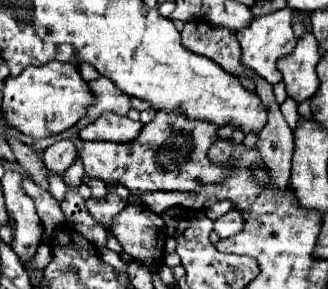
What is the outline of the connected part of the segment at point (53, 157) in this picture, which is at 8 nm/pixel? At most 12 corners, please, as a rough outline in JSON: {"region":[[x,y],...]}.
{"region":[[73,140],[43,152],[45,166],[59,176],[75,162]]}

